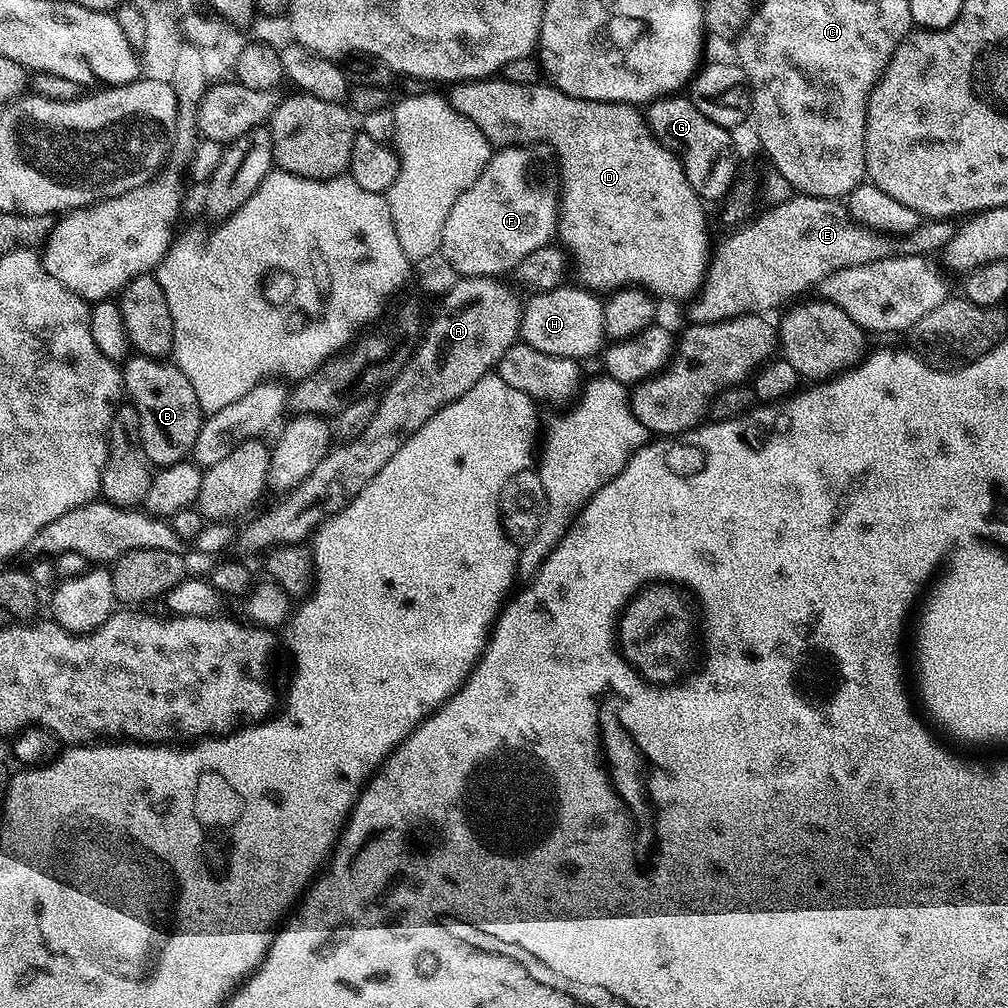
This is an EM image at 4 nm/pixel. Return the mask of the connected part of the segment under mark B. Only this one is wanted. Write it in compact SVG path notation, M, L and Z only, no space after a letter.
M129 355L122 364L122 388L127 399L138 410L142 450L154 466L165 468L192 455L192 447L206 417L204 407L175 362L155 356Z

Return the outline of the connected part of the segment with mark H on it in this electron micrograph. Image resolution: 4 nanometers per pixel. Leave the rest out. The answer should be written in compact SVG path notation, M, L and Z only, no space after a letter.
M561 286L551 288L545 292L533 291L532 297L523 301L524 313L520 323L519 339L523 343L534 346L534 350L542 350L542 354L554 354L558 358L570 358L577 362L584 362L587 356L592 356L605 347L606 337L604 335L604 300L595 291L587 287L568 288Z

